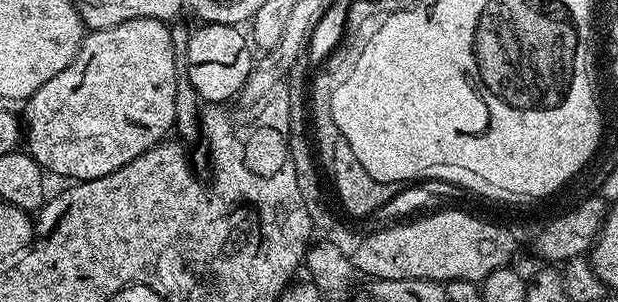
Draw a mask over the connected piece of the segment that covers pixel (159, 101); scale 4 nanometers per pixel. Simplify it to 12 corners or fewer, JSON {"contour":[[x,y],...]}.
{"contour":[[169,25],[89,31],[23,105],[26,151],[79,182],[173,131]]}

